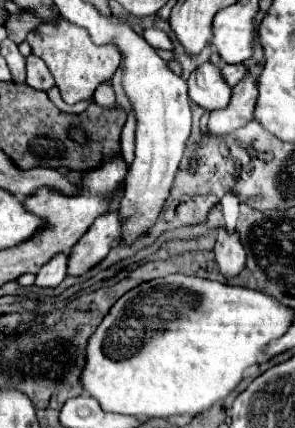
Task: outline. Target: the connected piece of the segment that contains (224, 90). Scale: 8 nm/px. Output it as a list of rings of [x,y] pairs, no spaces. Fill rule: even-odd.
[[[203,63],[191,73],[187,83],[189,83],[189,99],[199,107],[203,107],[205,111],[211,113],[215,109],[225,109],[229,105],[231,87],[223,81],[219,65]]]

